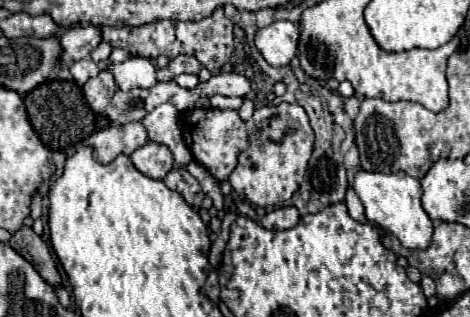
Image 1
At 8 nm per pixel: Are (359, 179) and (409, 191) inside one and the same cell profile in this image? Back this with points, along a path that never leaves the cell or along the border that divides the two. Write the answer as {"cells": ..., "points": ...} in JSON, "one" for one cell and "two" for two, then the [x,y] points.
{"cells":"one","points":[[386,182]]}

